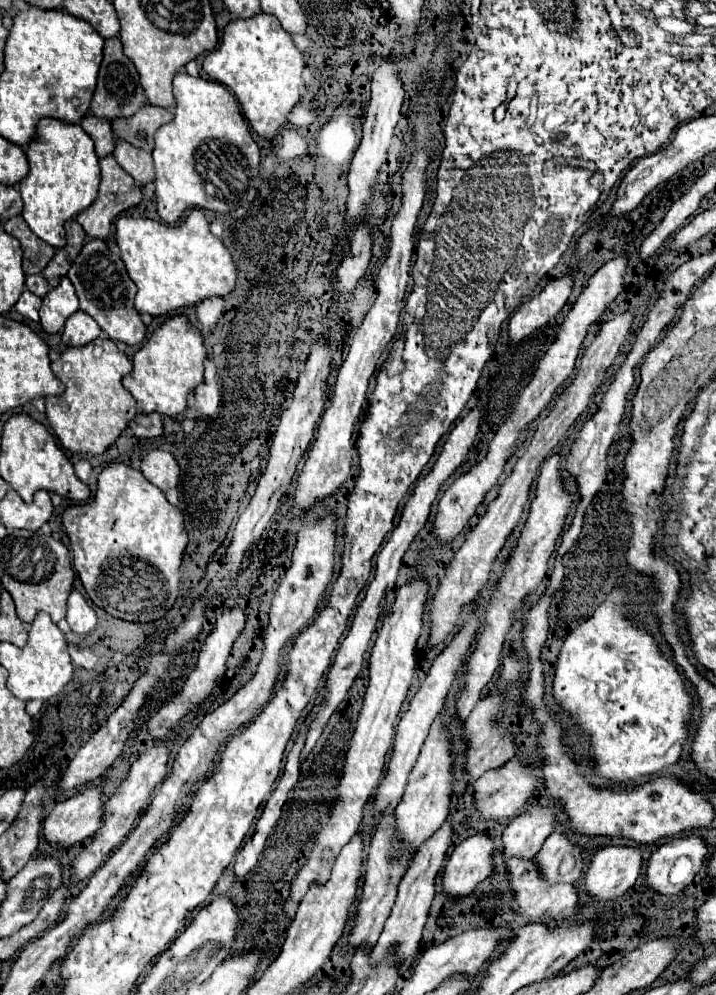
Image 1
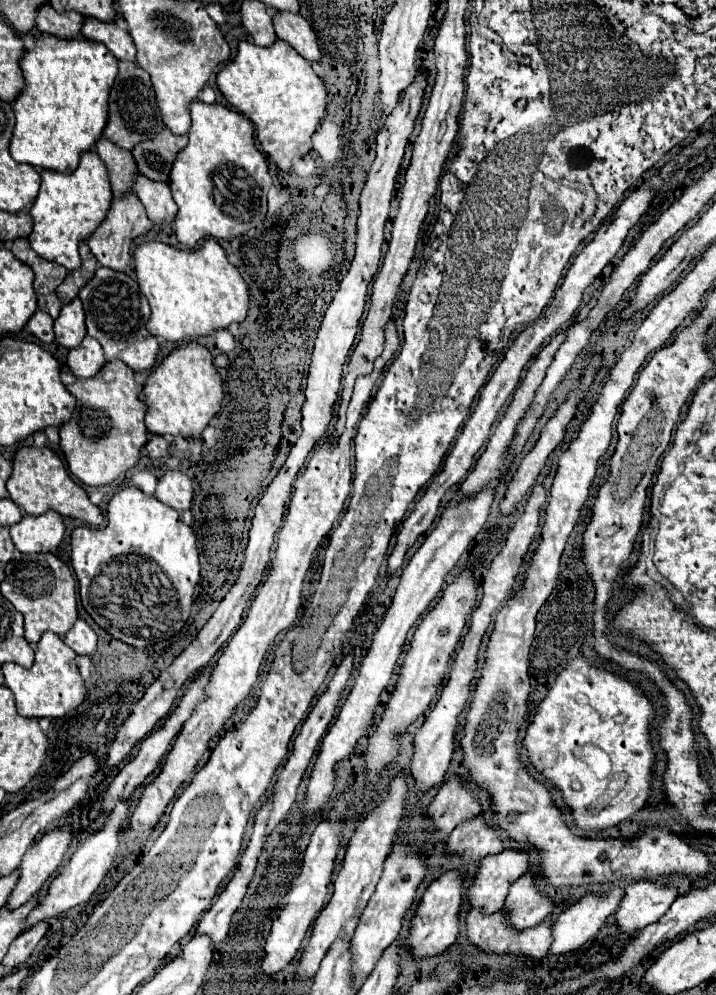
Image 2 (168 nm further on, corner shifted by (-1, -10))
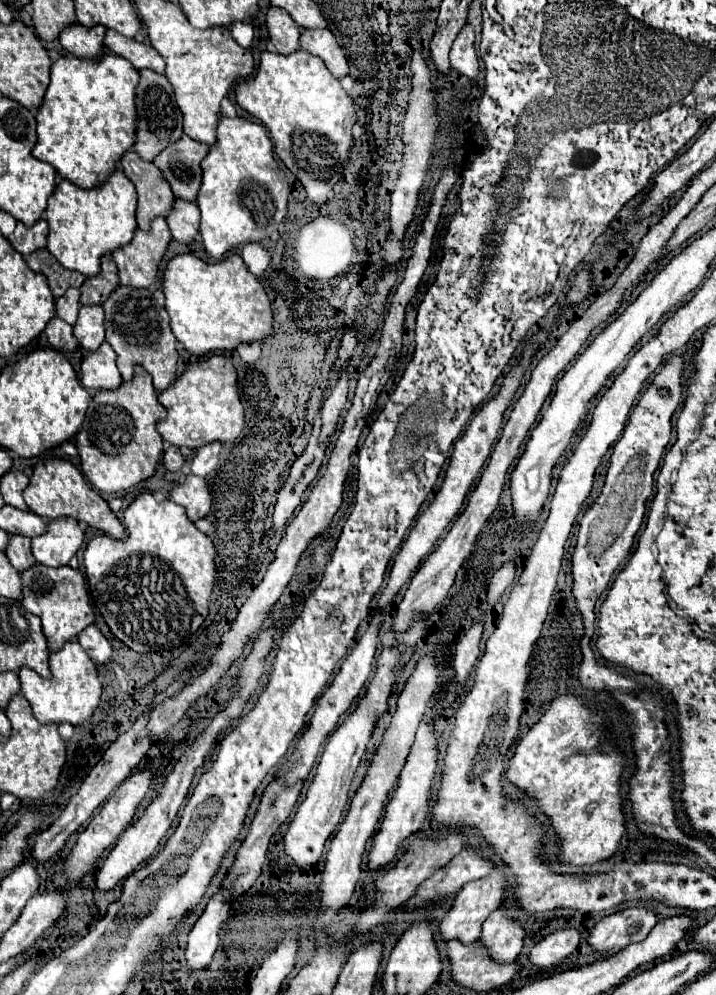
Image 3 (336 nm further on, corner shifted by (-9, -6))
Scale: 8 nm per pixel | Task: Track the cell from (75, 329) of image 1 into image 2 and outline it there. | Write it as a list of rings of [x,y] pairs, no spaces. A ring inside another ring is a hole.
[[[85,336],[83,344],[73,348],[67,356],[67,364],[77,378],[95,376],[105,366],[105,362],[107,360],[103,356],[103,348],[99,348],[99,342],[91,336]]]

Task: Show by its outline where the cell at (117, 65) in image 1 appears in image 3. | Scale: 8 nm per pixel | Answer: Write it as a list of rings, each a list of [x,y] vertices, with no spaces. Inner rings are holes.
[[[149,68],[139,72],[139,84],[135,88],[135,106],[137,106],[137,130],[133,150],[147,162],[151,162],[163,148],[181,138],[181,112],[173,98],[173,88],[169,80]]]

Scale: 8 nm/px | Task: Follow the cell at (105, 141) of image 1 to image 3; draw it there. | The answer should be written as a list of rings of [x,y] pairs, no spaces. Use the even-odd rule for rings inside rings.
[[[133,150],[125,152],[117,166],[129,176],[137,190],[137,224],[147,230],[151,218],[167,216],[167,208],[171,206],[171,188],[159,168],[151,162],[141,160]]]

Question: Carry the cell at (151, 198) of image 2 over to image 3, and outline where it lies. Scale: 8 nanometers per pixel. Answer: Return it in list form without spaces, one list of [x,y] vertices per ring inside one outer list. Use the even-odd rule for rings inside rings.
[[[175,198],[165,220],[173,238],[183,244],[189,244],[199,234],[199,208],[195,202]]]

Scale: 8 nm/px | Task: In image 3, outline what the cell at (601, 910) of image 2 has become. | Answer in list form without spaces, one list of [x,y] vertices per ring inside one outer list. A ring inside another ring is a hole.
[[[563,928],[545,936],[529,952],[529,962],[535,966],[555,966],[569,954],[573,954],[583,940],[583,934],[577,928]]]

